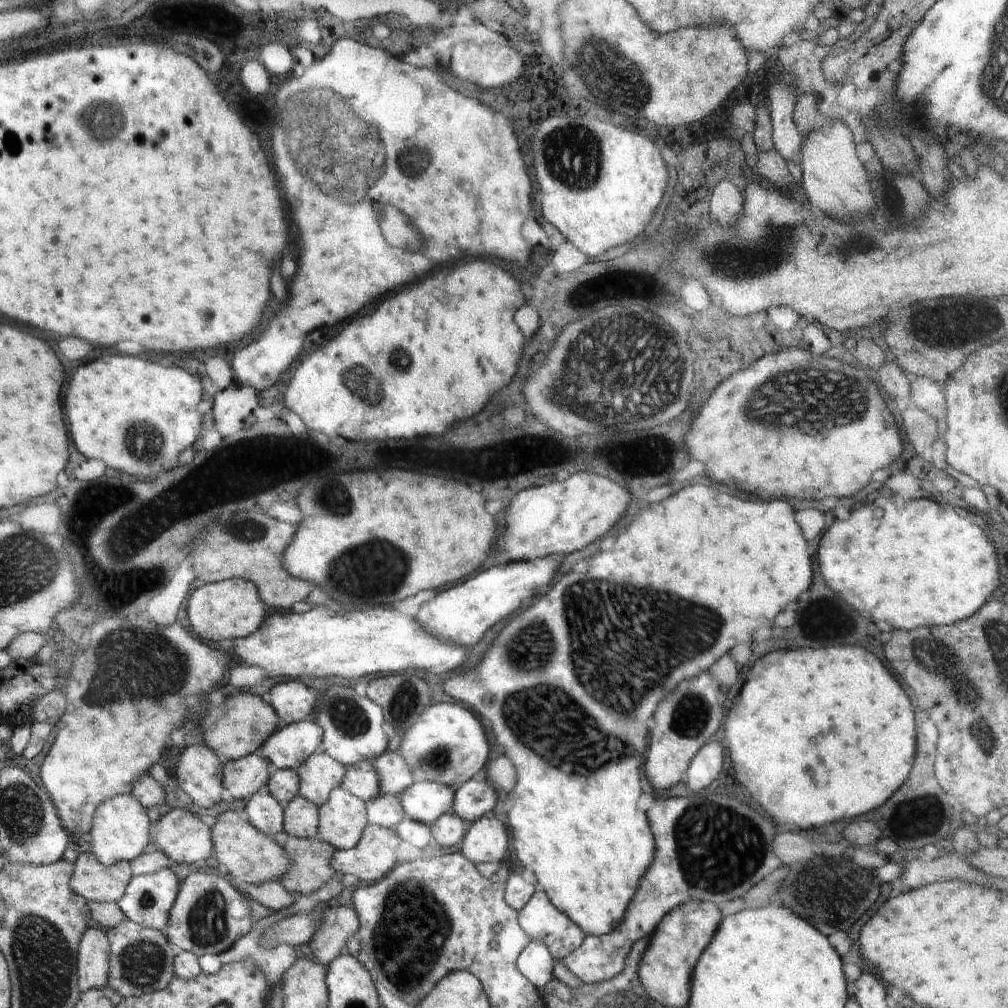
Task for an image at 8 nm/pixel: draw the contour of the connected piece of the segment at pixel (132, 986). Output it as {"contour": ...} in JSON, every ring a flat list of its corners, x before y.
{"contour":[[124,918,116,927,110,928,106,935,111,944,108,988,126,998,140,997,168,987,175,976,173,961,177,951,168,943,164,934]]}

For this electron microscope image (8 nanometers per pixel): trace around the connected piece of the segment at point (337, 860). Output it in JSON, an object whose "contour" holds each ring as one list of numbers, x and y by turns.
{"contour":[[368,823,360,842,352,849,338,849,331,866,335,872,352,874,362,882,376,882,397,865,396,852,400,842,401,838,393,829]]}

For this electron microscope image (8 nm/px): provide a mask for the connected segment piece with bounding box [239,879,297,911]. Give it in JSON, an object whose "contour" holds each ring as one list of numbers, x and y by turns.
{"contour":[[278,879,260,885,248,884,239,887,262,906,275,911,288,908,297,899,297,894,292,894,286,890]]}

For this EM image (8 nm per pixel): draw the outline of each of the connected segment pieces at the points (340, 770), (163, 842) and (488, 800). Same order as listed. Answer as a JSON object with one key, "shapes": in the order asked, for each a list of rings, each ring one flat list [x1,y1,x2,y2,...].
{"shapes":[[[319,749,297,772,300,776,299,793,320,808,328,801,332,790,341,786,347,768]],[[174,808,156,822,151,822,149,832,151,843,161,849,173,862,203,865,211,855,214,855,210,826,204,824,199,815,189,811]],[[469,780,454,790,452,811,470,824,482,818,486,812,492,812,498,795,488,780]]]}

